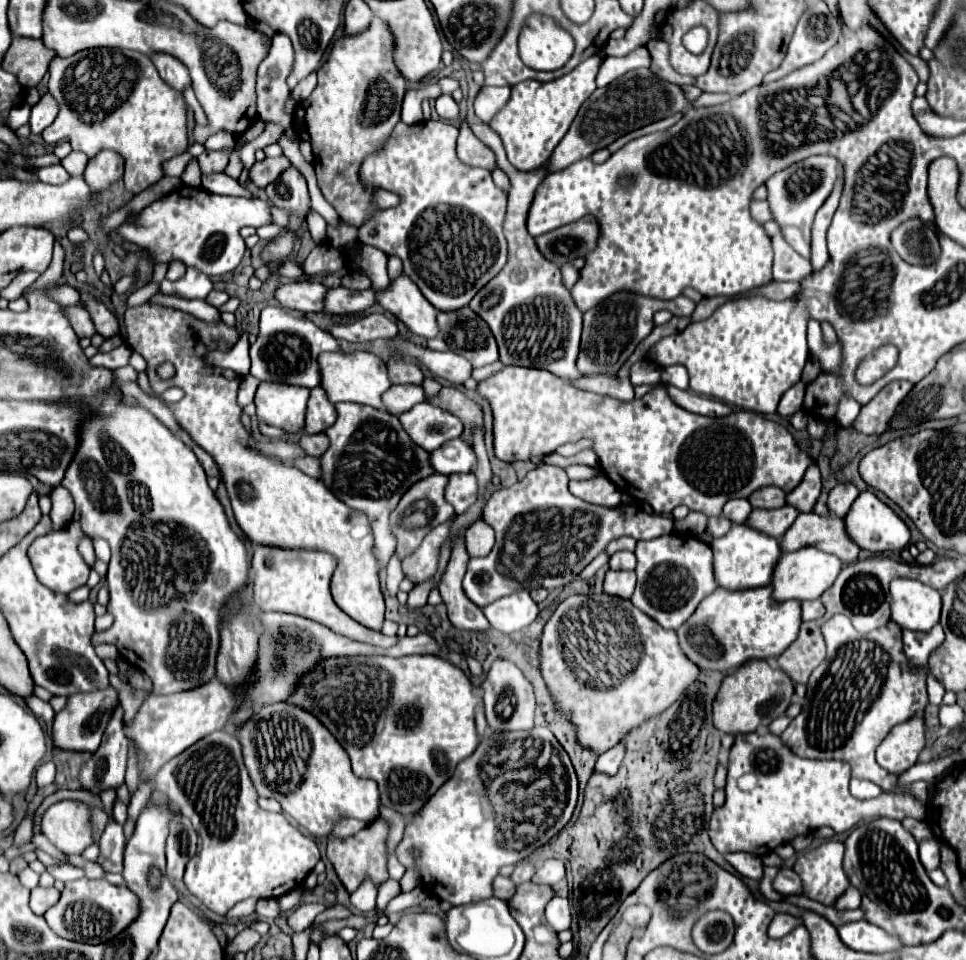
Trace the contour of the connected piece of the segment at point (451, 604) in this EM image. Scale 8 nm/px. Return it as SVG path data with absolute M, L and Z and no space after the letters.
M462 536L456 538L456 544L452 546L452 556L450 562L442 574L442 580L438 584L440 596L448 608L448 618L450 622L460 628L460 630L488 630L490 624L482 610L464 596L462 590L462 578L466 572L470 556L466 554L464 540Z

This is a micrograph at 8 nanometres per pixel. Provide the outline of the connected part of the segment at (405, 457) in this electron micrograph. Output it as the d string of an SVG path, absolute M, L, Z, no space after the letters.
M340 402L336 404L336 412L336 422L324 432L330 438L330 446L328 452L320 456L320 480L346 506L368 516L374 532L374 556L380 570L384 570L396 546L388 526L390 512L414 482L434 474L430 454L416 446L400 426L398 416L386 410L360 406L354 402Z

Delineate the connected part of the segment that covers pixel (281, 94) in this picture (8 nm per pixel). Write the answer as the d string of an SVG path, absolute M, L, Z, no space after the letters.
M276 34L272 38L272 48L268 56L262 60L258 68L258 86L256 86L256 104L258 104L258 120L264 124L274 122L284 130L292 126L292 118L284 112L286 98L290 88L286 78L290 74L294 60L294 50L290 38L286 34Z

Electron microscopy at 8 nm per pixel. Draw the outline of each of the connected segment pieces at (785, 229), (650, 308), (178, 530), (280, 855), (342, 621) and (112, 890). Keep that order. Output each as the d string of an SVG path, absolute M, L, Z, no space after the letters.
M810 156L802 162L796 162L776 172L766 182L768 204L772 206L772 218L780 226L782 236L786 236L788 244L804 258L810 258L810 228L814 214L832 192L836 176L838 176L838 160L834 160L832 156Z
M618 292L606 298L596 308L584 312L584 330L582 330L582 342L580 342L576 368L582 374L616 376L622 364L634 352L634 348L652 332L654 328L652 316L656 310L667 309L674 316L690 316L694 308L696 308L696 302L688 300L686 296L678 296L672 300L656 300L656 298L632 294L632 292Z
M104 396L104 400L100 402L100 410L104 412L104 416L100 420L88 420L88 426L84 424L84 432L80 432L80 448L76 450L76 456L72 458L72 464L68 466L68 472L64 474L62 486L68 488L74 496L76 502L76 510L80 514L80 520L74 519L68 527L62 530L54 530L48 536L36 538L28 550L30 562L34 566L34 572L38 576L38 580L56 590L56 592L72 592L72 580L76 580L76 572L80 570L82 564L82 556L78 552L78 538L86 536L90 540L96 538L104 538L108 540L111 548L111 558L108 563L106 574L106 582L108 590L110 590L110 602L108 602L108 612L114 614L114 624L110 630L103 632L95 631L92 634L92 640L96 640L96 644L114 644L120 652L128 650L134 652L140 660L142 660L142 670L148 674L148 678L152 680L152 694L174 694L174 692L182 692L182 690L190 690L196 688L204 682L208 682L214 674L216 674L216 654L218 654L218 622L220 622L220 608L224 606L224 602L230 600L230 594L234 590L238 590L240 586L246 584L248 580L248 572L250 572L250 560L246 556L246 548L244 542L232 532L224 508L220 506L220 502L216 500L214 492L210 490L210 486L206 484L206 474L202 464L198 462L198 458L194 456L192 448L186 446L178 436L174 436L150 410L138 406L138 404L126 404L124 400L116 400L116 396Z
M212 732L204 736L192 744L192 748L184 750L184 754L174 756L168 764L164 764L150 786L166 792L178 810L194 824L200 848L186 864L184 884L190 894L202 900L216 914L224 916L236 902L246 898L280 898L288 890L294 890L298 880L302 884L302 880L320 860L320 850L312 838L304 836L282 814L272 814L258 806L258 792L248 776L240 742L234 734Z
M254 546L254 550L256 550L256 570L258 570L256 584L254 584L254 608L262 612L276 610L276 612L304 616L358 642L366 642L382 648L396 644L398 640L396 636L390 638L390 636L384 636L382 632L364 628L356 620L348 618L336 606L336 602L330 596L330 578L336 568L336 560L332 554L304 552L304 550L278 550L278 548L266 548L266 546Z
M76 880L66 882L58 904L54 904L46 914L48 926L66 940L84 944L102 944L120 934L140 912L140 904L134 892L126 886L114 886L106 880Z

